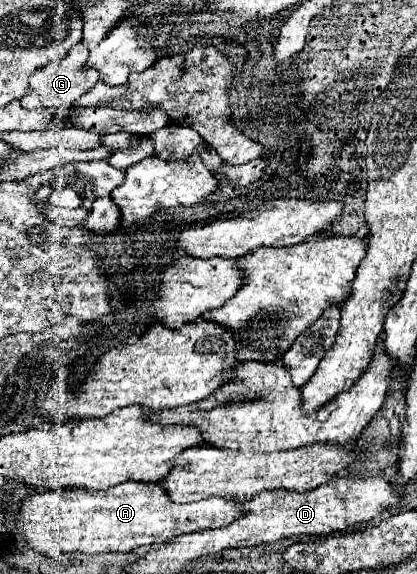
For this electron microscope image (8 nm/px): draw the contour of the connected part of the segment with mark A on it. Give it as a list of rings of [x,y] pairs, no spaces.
[[[127,481],[106,491],[45,491],[23,501],[17,527],[29,545],[51,557],[63,553],[133,551],[135,547],[167,543],[183,533],[229,525],[239,517],[241,501],[233,497],[207,497],[195,503],[175,503],[161,483]]]

